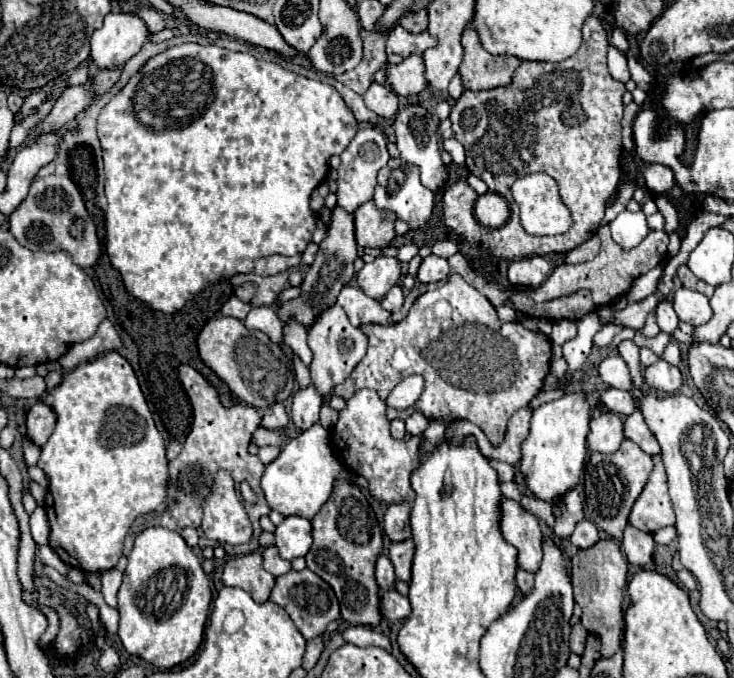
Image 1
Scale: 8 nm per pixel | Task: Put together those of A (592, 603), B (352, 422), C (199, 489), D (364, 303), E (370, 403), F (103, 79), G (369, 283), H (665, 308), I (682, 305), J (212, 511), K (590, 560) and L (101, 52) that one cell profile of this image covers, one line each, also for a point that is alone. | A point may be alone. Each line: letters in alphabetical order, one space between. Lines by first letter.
A K
B E
C
D
F
G
H
I
J
L

